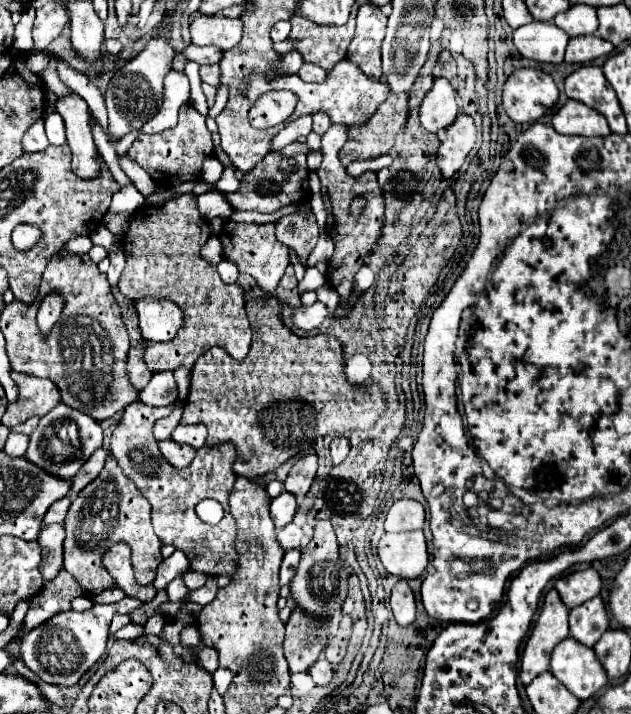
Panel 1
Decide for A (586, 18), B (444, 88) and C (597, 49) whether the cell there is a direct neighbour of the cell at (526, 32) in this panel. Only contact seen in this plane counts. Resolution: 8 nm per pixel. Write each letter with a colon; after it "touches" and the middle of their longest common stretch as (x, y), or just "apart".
A: touches (560, 28)
B: apart
C: touches (565, 49)

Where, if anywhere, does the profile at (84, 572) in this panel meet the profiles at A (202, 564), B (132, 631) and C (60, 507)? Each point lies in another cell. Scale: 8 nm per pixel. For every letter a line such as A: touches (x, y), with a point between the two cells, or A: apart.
A: touches (141, 493)
B: apart
C: touches (68, 509)

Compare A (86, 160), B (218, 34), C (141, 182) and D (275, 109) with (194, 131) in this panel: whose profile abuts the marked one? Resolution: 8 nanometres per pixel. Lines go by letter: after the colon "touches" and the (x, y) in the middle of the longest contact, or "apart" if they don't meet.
A: apart
B: apart
C: touches (142, 167)
D: apart

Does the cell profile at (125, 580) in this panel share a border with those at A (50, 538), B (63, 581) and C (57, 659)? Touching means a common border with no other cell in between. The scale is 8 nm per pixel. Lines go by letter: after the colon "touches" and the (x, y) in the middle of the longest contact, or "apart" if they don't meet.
A: apart
B: apart
C: touches (135, 598)

